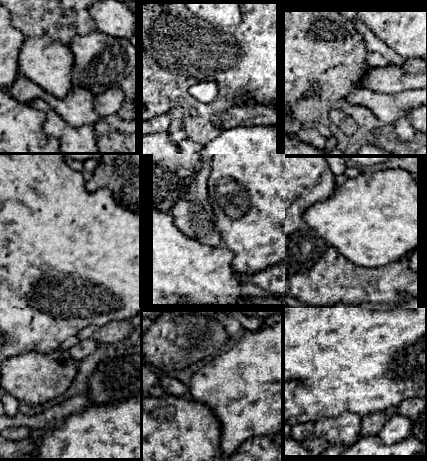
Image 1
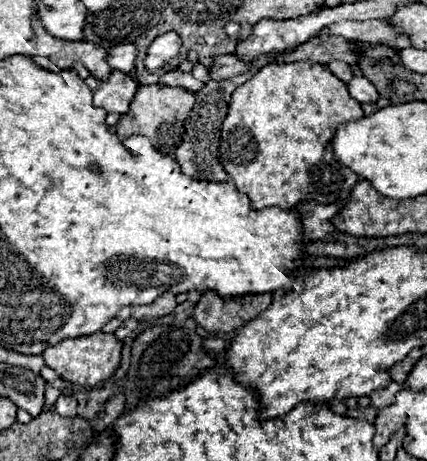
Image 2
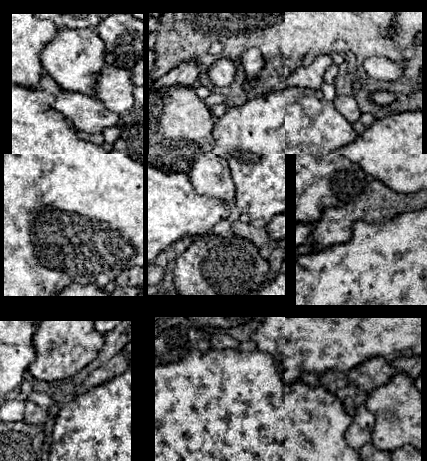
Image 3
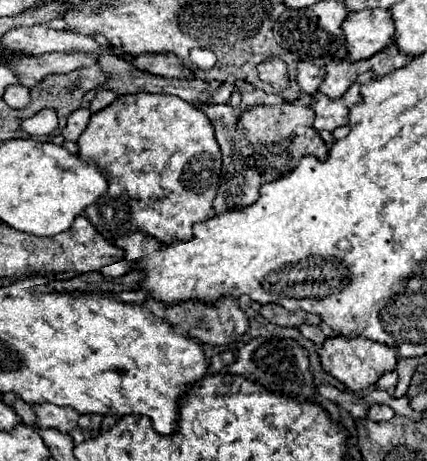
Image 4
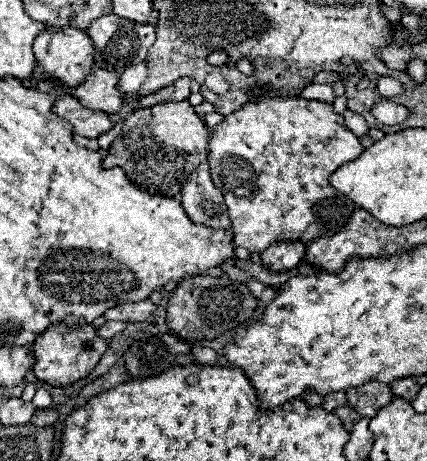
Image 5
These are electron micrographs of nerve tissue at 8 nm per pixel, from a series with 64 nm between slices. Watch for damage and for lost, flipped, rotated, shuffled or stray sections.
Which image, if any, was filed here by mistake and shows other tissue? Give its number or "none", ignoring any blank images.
none

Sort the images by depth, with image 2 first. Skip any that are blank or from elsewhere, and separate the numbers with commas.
2, 4, 1, 5, 3

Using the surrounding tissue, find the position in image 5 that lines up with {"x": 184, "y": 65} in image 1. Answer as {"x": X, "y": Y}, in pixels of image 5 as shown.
{"x": 198, "y": 36}

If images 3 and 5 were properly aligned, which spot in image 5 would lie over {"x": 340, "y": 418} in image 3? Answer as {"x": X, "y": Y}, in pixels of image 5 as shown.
{"x": 340, "y": 433}

